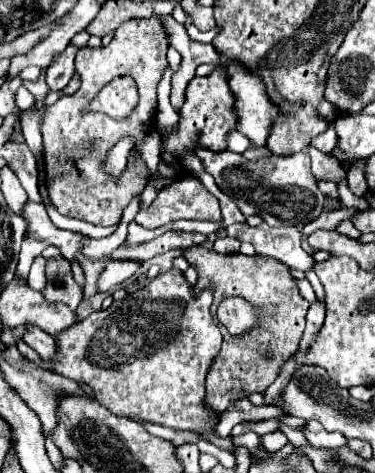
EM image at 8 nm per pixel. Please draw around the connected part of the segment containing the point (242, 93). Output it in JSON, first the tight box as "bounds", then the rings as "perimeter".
{"bounds":[227,62,277,146],"perimeter":[[[231,62],[227,78],[235,96],[233,114],[237,116],[237,130],[259,146],[265,146],[271,128],[277,120],[277,106],[265,92],[257,74],[249,72],[243,64]]]}

